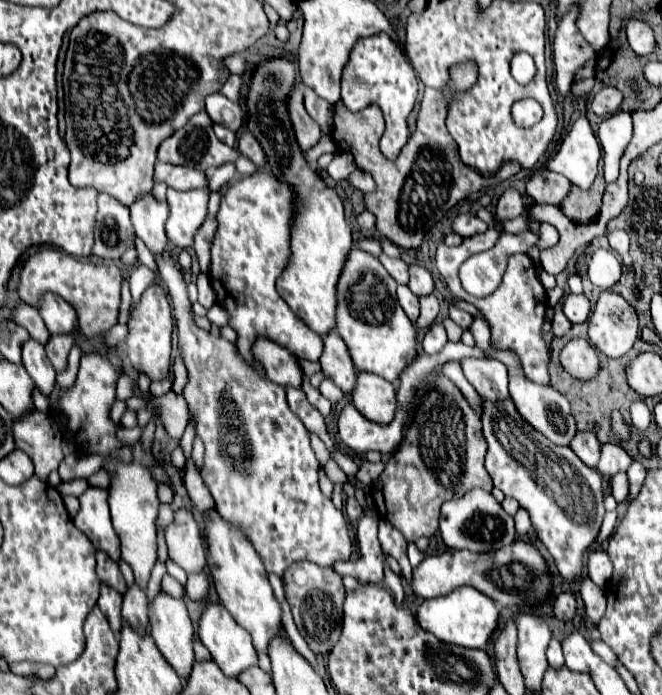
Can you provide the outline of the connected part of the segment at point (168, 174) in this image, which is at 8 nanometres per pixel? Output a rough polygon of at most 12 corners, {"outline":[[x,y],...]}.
{"outline":[[158,161],[156,177],[172,189],[208,189],[196,167]]}

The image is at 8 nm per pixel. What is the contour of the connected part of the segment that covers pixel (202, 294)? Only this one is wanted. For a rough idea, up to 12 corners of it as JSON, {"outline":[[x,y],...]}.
{"outline":[[208,275],[198,277],[198,301],[210,309],[216,303]]}

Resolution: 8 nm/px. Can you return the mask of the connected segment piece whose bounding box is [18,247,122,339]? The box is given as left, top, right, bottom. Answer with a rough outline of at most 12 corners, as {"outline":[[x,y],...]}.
{"outline":[[40,249],[20,275],[38,309],[62,295],[92,339],[116,325],[120,269]]}

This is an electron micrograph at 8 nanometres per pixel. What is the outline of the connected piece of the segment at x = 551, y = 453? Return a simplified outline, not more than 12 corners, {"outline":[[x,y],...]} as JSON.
{"outline":[[482,397],[486,471],[528,511],[560,575],[596,543],[602,479]]}

